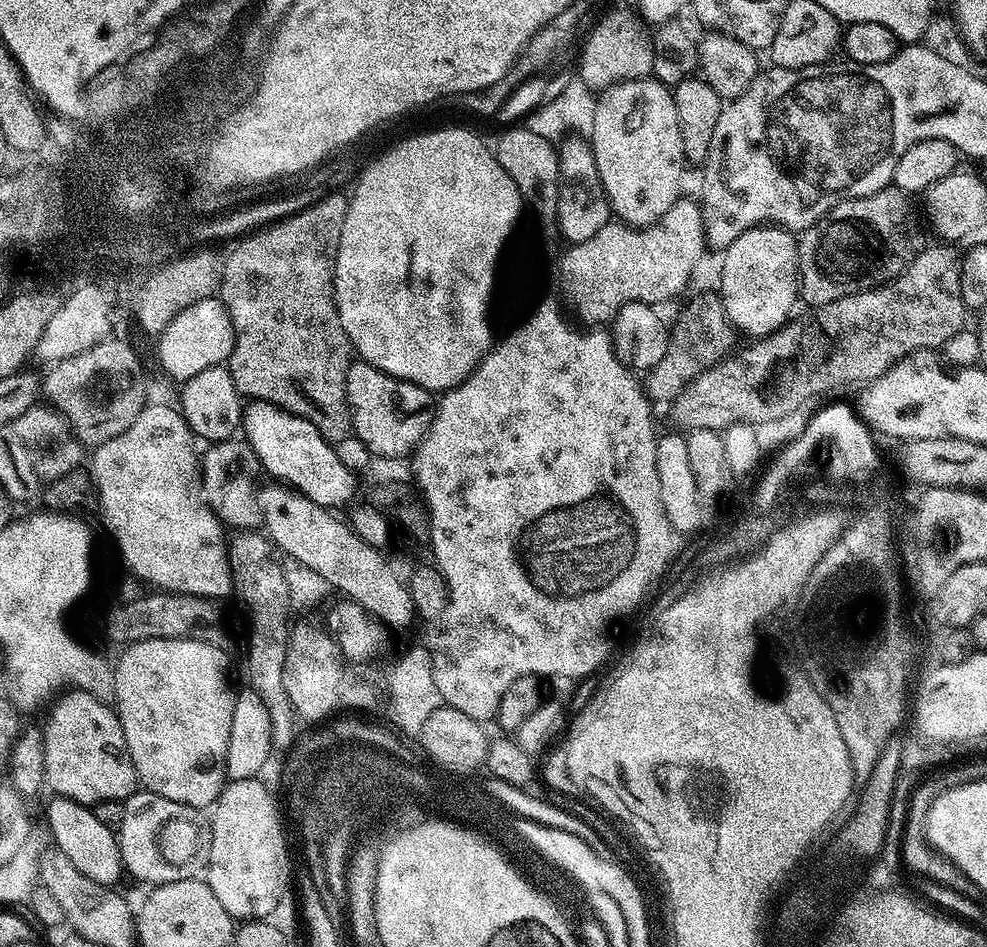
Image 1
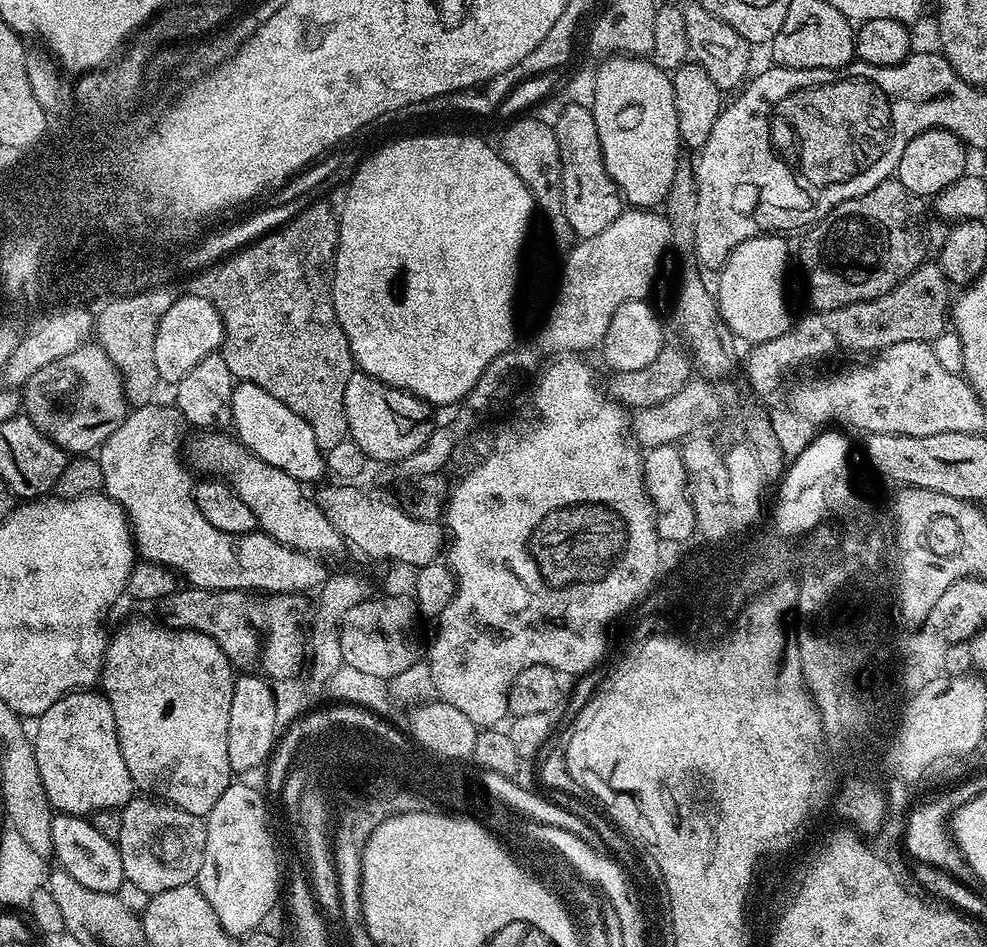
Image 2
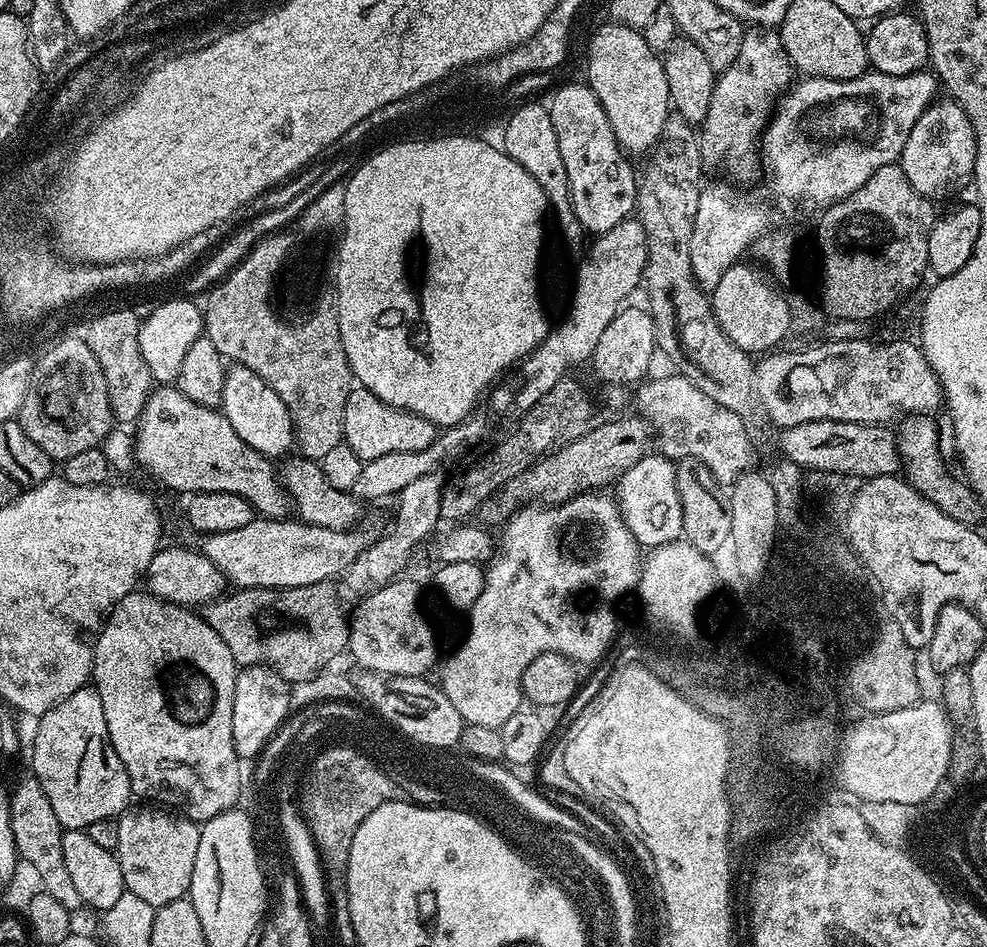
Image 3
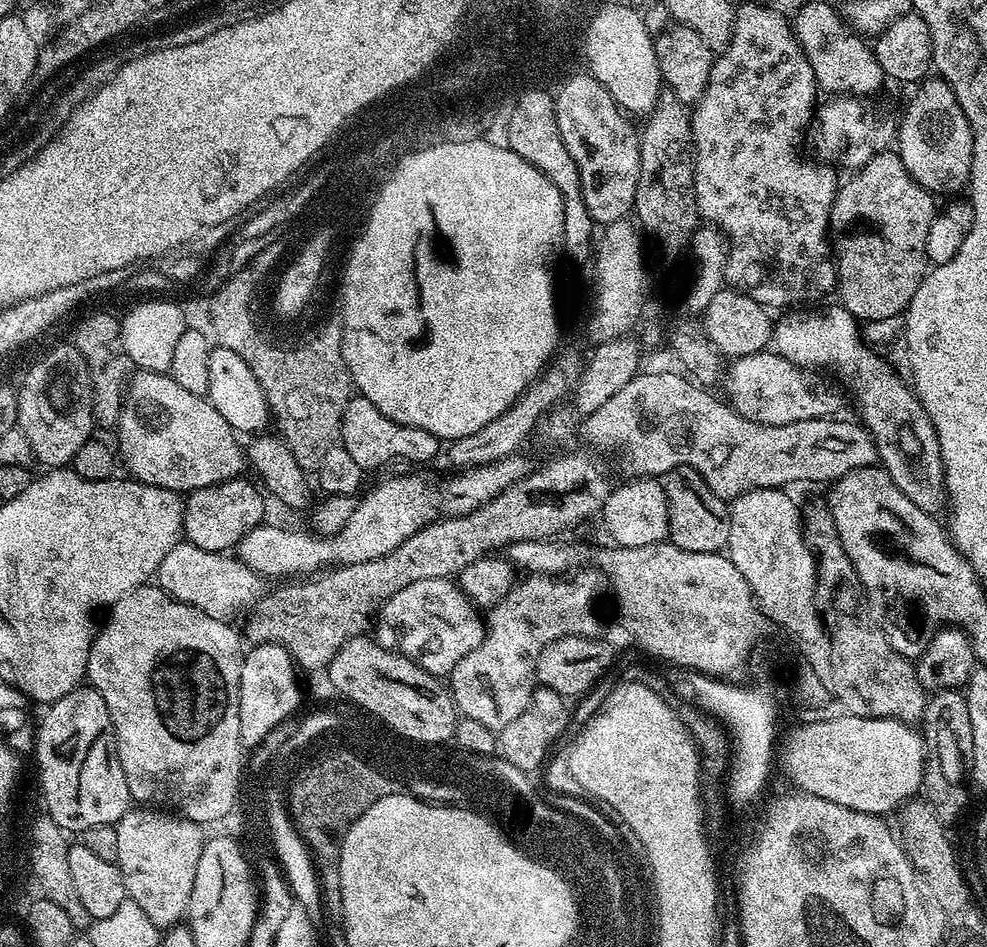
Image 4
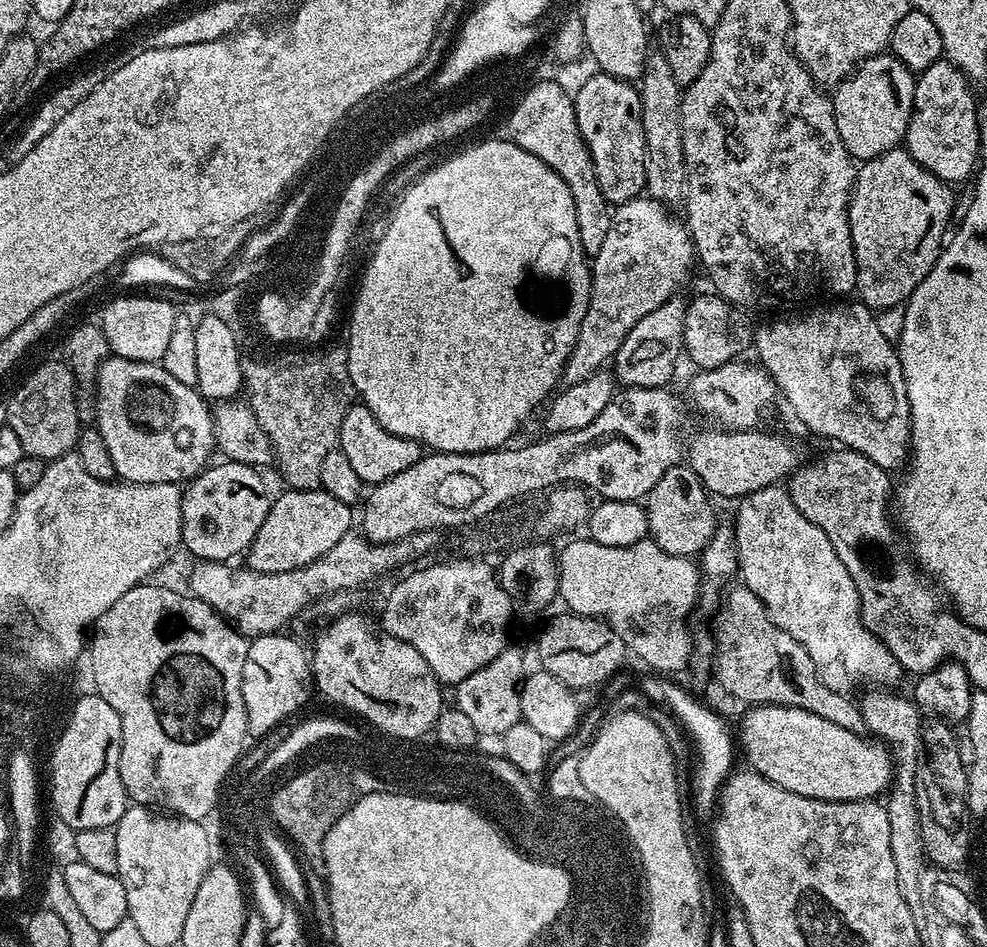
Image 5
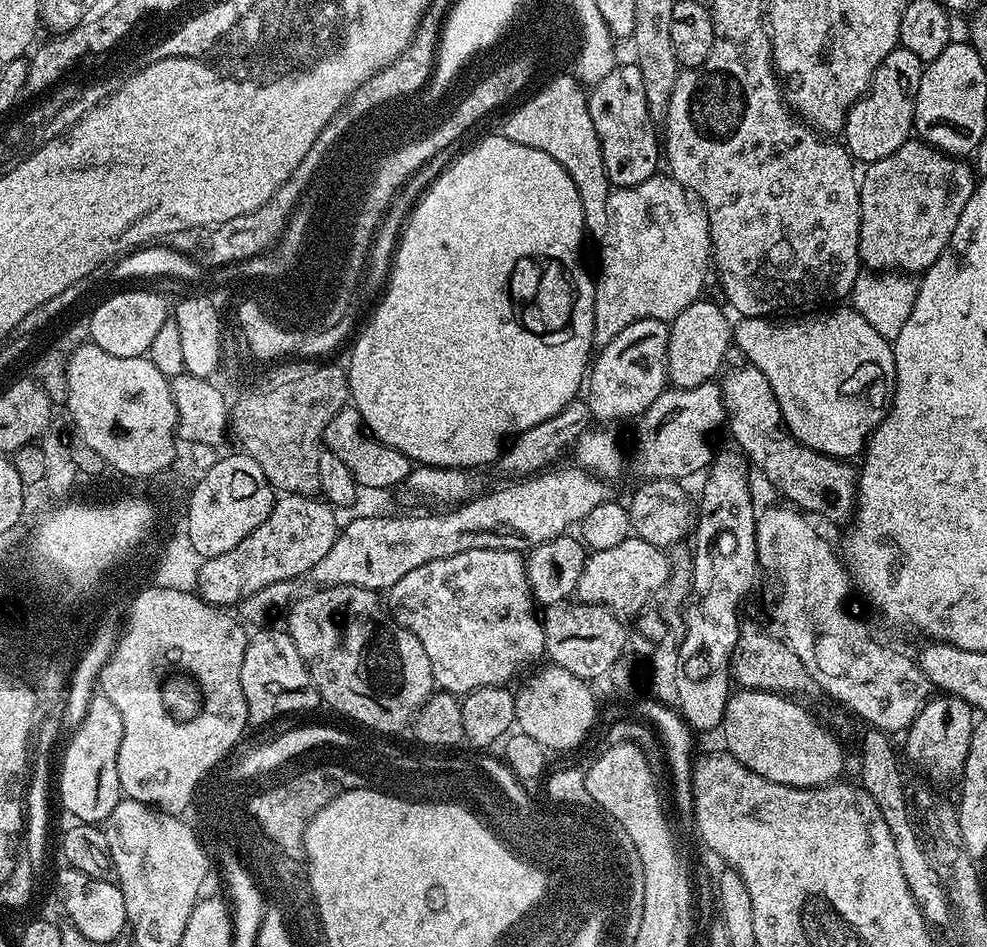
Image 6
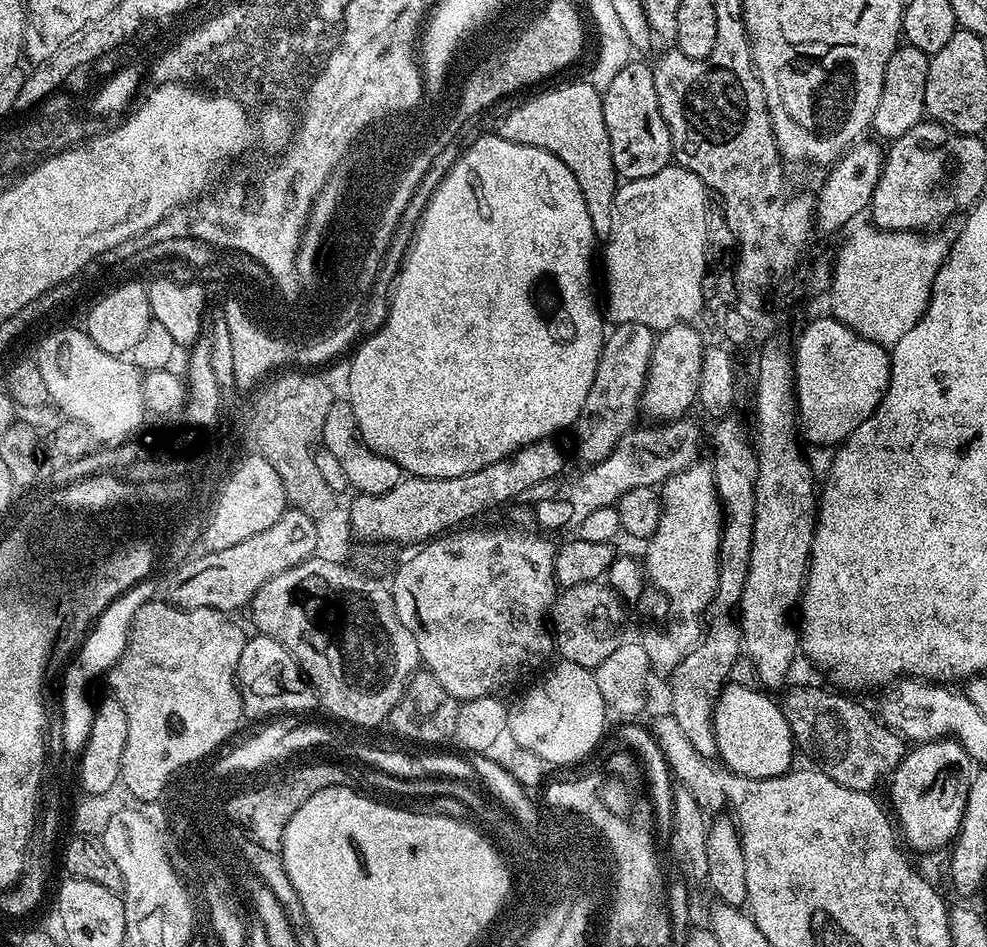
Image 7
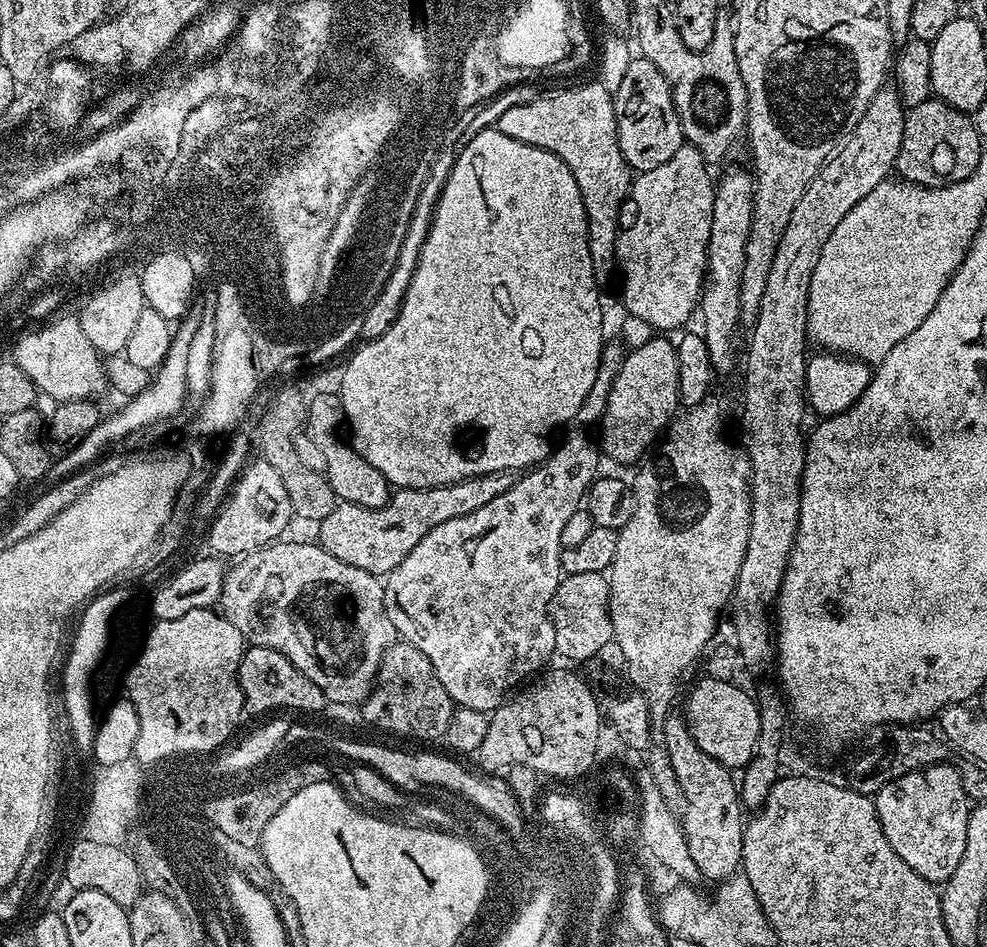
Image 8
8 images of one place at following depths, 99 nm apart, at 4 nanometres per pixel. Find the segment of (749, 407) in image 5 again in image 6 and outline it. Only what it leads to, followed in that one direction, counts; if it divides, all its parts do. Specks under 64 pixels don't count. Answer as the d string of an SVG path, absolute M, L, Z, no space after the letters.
M709 382L699 384L693 388L678 388L675 386L665 387L654 402L643 414L638 417L636 428L636 468L641 472L644 480L678 480L687 481L687 476L695 472L703 473L711 464L714 455L713 449L708 449L708 435L723 429L726 424L724 410L724 396L720 392L720 384Z

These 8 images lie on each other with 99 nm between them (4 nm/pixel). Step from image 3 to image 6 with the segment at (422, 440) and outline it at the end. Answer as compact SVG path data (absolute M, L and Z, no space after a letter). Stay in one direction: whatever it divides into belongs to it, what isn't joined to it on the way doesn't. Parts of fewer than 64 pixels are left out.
M345 406L334 414L333 421L327 427L326 448L327 451L338 454L342 462L354 474L357 484L361 489L368 488L396 488L407 481L412 473L414 462L406 454L394 450L394 446L386 446L375 436L369 434L364 426L364 420L360 411L354 406Z

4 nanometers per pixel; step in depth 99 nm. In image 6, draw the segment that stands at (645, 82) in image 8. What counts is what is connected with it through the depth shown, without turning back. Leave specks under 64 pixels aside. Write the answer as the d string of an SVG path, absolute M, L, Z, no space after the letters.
M634 62L617 63L616 68L606 78L591 85L588 92L588 109L590 119L594 122L594 130L598 130L598 142L602 146L602 162L606 166L608 181L613 188L629 188L646 182L646 178L657 175L662 164L662 140L658 135L657 121L650 114L650 106L646 104L646 86L642 83L642 70Z

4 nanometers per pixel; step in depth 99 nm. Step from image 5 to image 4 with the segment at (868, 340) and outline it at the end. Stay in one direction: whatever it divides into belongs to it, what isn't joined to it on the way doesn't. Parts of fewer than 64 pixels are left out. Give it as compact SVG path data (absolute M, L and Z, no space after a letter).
M833 306L833 308L828 308L825 312L812 312L809 316L786 316L790 314L784 314L784 316L779 321L775 321L772 338L770 341L771 347L782 357L789 360L792 364L796 364L797 367L803 368L805 370L820 370L816 368L829 368L832 372L837 372L840 375L840 380L845 384L846 387L852 391L852 396L856 399L856 408L860 411L860 417L858 417L859 423L863 425L869 434L872 436L872 441L876 447L876 455L878 457L879 463L882 465L884 471L890 474L890 478L894 482L894 486L898 486L898 490L902 490L902 494L906 494L906 498L910 498L910 502L914 502L914 506L918 506L918 510L929 514L939 513L939 508L946 504L946 493L944 490L944 463L940 458L940 447L938 446L938 434L936 433L936 427L930 422L930 418L926 414L924 407L920 405L919 398L916 397L915 391L899 376L898 373L892 372L892 368L883 360L881 353L879 351L873 350L869 345L865 344L862 339L862 328L858 323L856 317L850 315L845 308L839 306Z

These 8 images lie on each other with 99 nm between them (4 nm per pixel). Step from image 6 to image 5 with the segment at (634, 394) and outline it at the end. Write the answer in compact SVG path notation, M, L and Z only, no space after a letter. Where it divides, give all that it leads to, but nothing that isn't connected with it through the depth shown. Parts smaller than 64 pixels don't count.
M677 294L658 310L650 310L646 318L642 318L626 334L622 346L614 357L614 376L621 385L633 388L662 388L676 372L676 359L682 356L684 342L684 319L688 309L685 297Z

